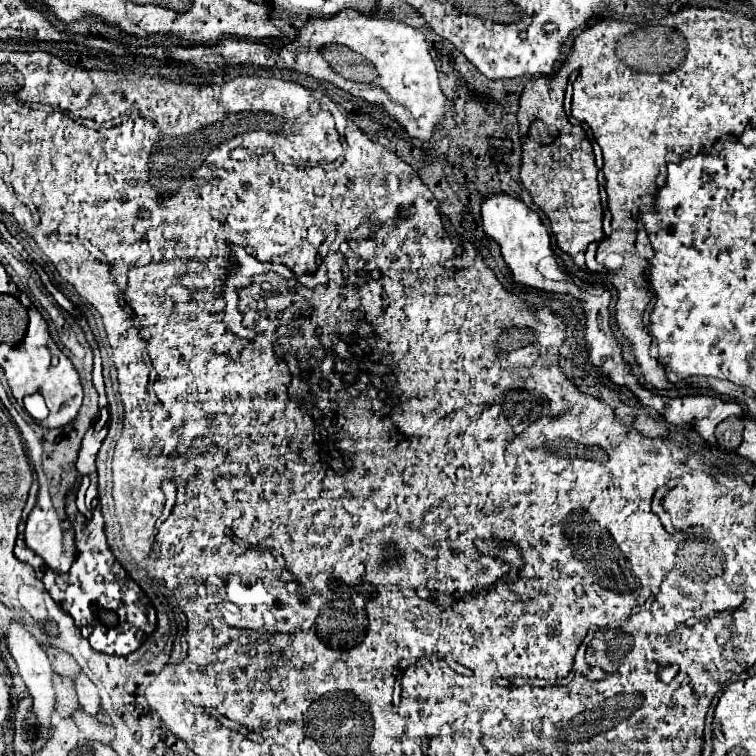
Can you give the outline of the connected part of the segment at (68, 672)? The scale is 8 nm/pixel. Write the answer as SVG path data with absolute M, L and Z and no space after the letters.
M46 647L46 653L48 653L48 657L50 657L52 669L54 669L58 675L74 679L74 675L80 671L78 663L76 663L68 653L58 651L58 649L54 649L54 647Z

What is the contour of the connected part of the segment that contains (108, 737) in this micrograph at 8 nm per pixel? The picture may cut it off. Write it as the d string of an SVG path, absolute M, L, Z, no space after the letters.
M78 709L72 719L86 739L94 739L94 741L102 741L102 743L110 743L114 739L114 729L110 725L100 723L96 717L88 715L82 709Z

